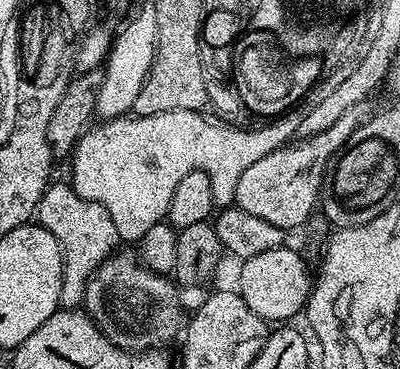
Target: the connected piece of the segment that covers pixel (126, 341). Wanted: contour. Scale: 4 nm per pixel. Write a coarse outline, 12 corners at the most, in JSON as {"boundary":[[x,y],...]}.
{"boundary":[[137,250],[88,281],[86,314],[125,351],[170,345],[179,288]]}

